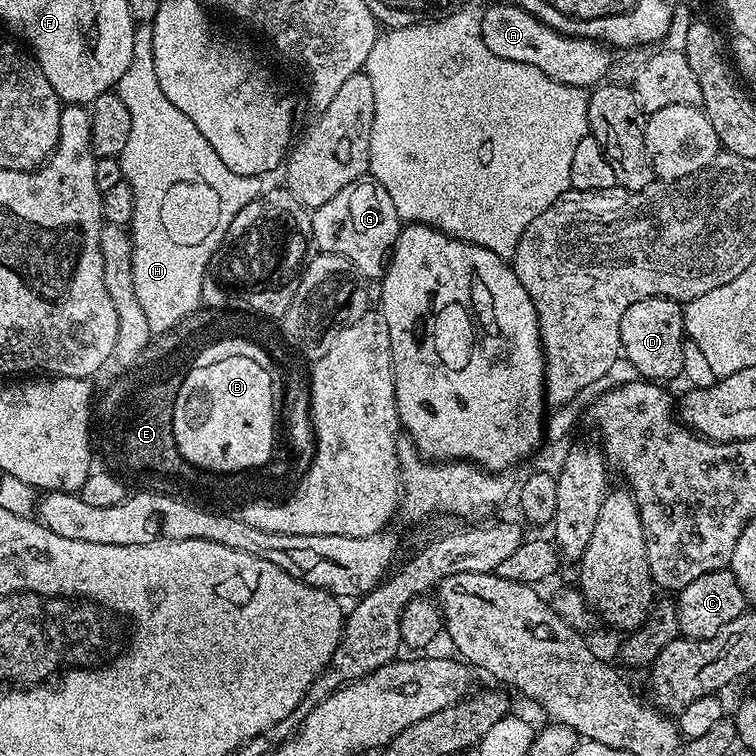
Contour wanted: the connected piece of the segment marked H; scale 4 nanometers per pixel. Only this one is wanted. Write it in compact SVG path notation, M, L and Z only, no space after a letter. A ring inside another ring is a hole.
M137 27L134 58L130 58L130 66L126 66L126 74L122 74L114 90L122 102L126 102L126 110L130 110L130 139L118 159L124 183L134 190L134 218L130 225L134 292L138 294L138 302L146 313L146 322L150 322L150 330L156 334L168 328L173 321L186 318L201 305L200 275L205 260L220 248L238 210L260 195L262 180L258 176L234 174L234 170L230 170L230 166L214 154L214 146L198 134L198 126L194 126L194 122L190 122L190 118L186 118L186 114L182 114L182 110L178 110L178 106L162 94L158 74L154 74L151 27Z

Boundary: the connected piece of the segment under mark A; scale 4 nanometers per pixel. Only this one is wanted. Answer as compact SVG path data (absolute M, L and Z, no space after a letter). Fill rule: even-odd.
M506 2L489 3L485 7L482 14L482 42L486 42L486 50L498 58L534 66L550 78L575 88L588 90L599 85L612 68L613 53L605 45L595 40L579 40L576 36L562 34L546 26L546 22L534 18L534 14Z

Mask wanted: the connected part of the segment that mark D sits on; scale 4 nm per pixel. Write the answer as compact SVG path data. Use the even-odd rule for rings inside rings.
M661 296L654 298L642 298L642 302L634 302L626 314L622 314L622 326L620 327L620 351L623 359L629 360L637 368L643 379L653 382L668 382L682 373L682 358L684 357L684 346L686 333L684 330L684 309L677 301L667 300Z

